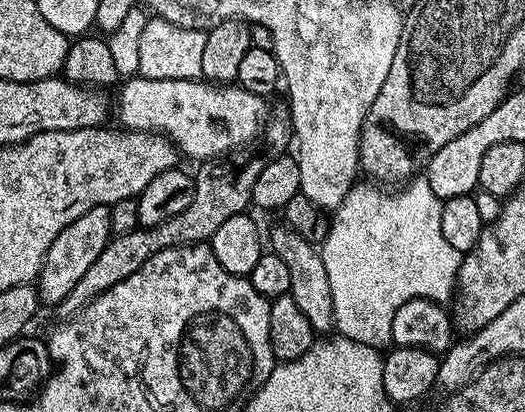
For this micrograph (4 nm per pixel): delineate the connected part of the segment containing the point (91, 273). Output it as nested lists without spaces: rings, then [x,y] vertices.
[[[220,156],[214,160],[207,160],[202,163],[199,174],[194,175],[195,195],[193,204],[185,208],[177,216],[165,220],[156,226],[145,226],[130,230],[127,234],[116,234],[107,243],[105,252],[93,260],[91,267],[77,280],[73,287],[73,292],[65,296],[57,307],[57,313],[60,319],[66,320],[75,317],[83,307],[101,292],[113,288],[113,284],[125,281],[149,256],[161,252],[167,246],[193,246],[196,244],[206,243],[221,228],[221,223],[229,220],[229,216],[237,216],[244,213],[251,206],[251,193],[253,192],[253,183],[257,181],[257,176],[261,176],[261,168],[265,168],[268,159],[261,156],[260,158],[247,158],[244,162],[227,162],[226,157]]]

